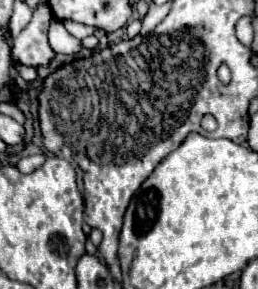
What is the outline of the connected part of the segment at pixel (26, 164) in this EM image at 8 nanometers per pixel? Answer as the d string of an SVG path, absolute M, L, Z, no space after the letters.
M30 155L30 157L22 157L18 163L16 163L16 169L22 171L22 173L32 173L36 171L42 163L46 161L44 155Z

